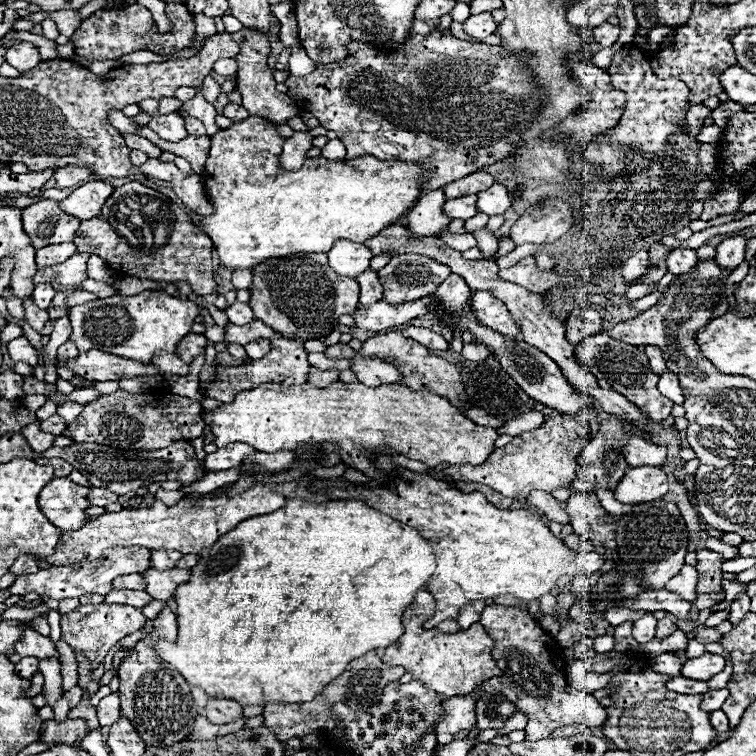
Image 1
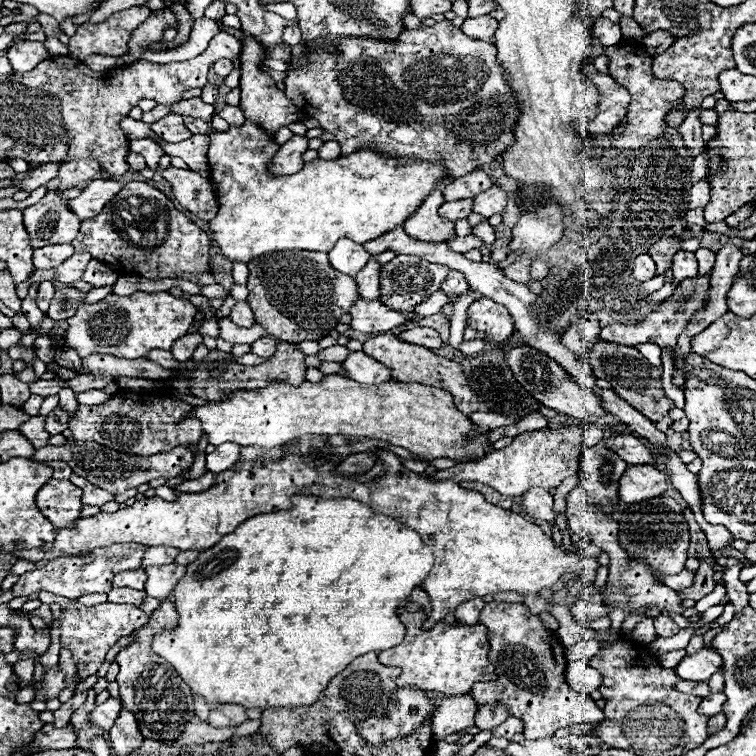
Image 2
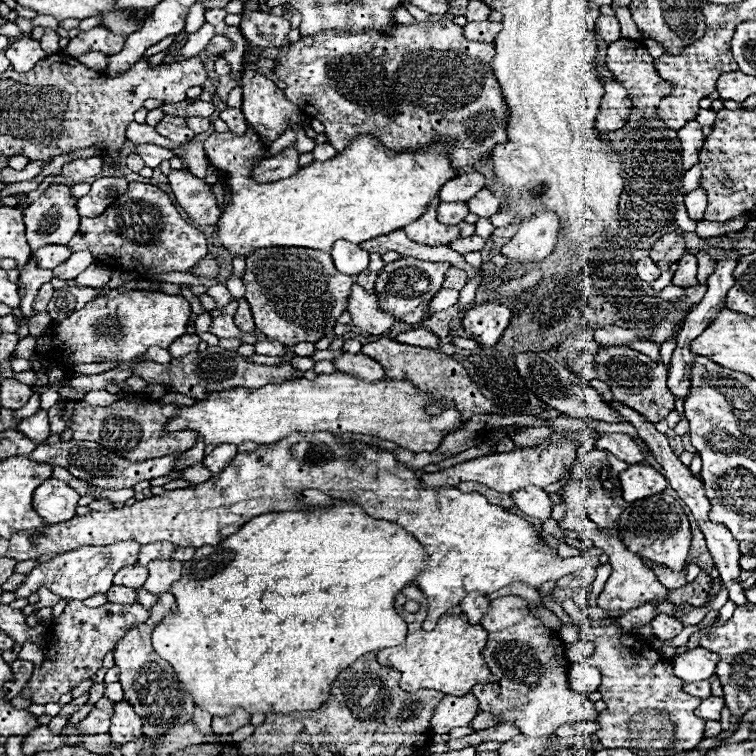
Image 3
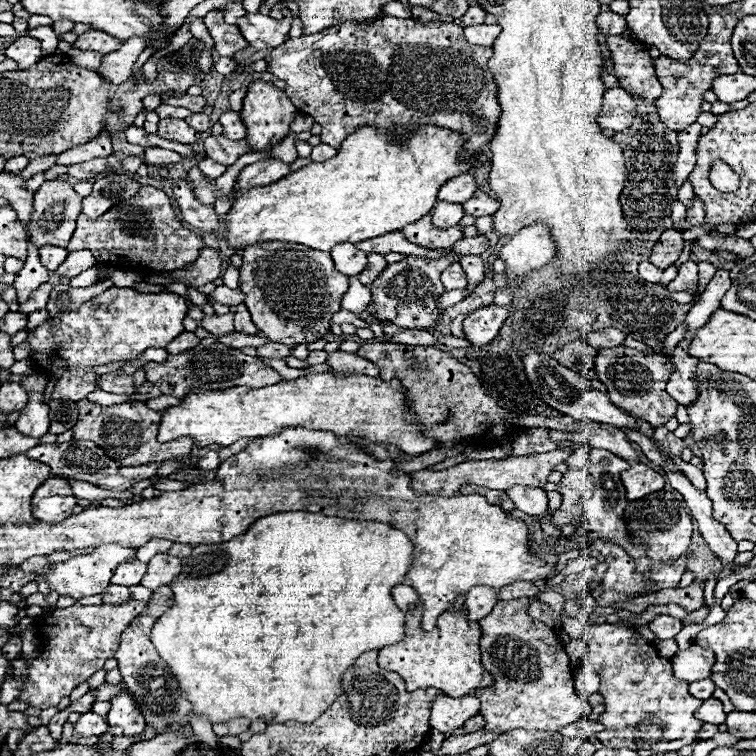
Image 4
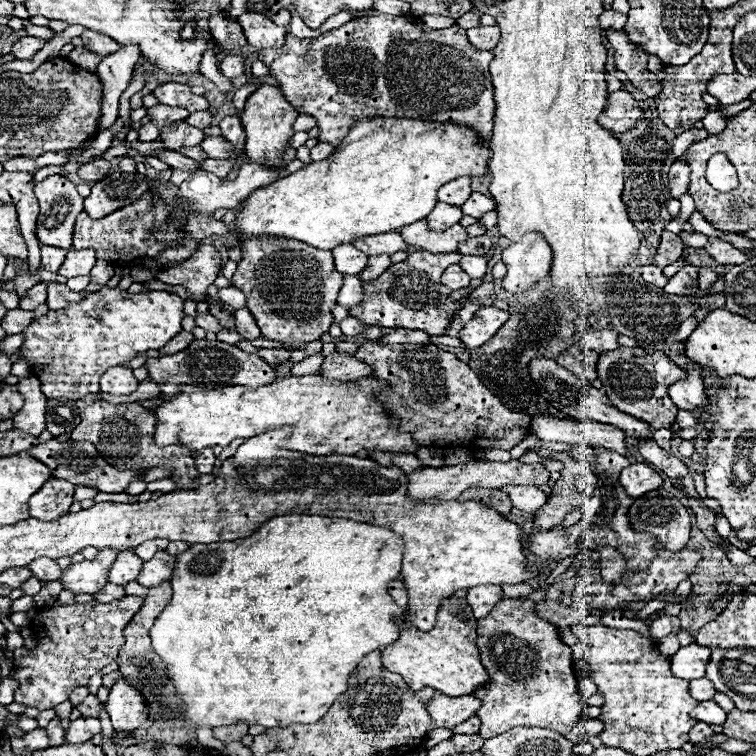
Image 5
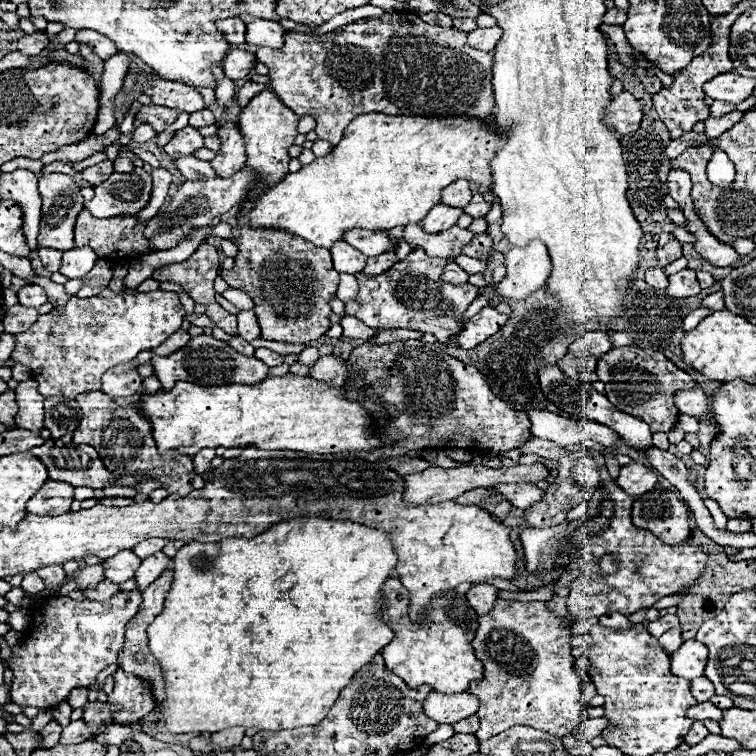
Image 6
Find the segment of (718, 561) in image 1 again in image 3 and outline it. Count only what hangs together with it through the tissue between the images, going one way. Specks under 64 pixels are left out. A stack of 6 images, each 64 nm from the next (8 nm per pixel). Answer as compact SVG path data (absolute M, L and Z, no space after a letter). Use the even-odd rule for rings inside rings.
M700 572L696 576L694 582L678 588L678 590L668 590L668 602L680 606L680 604L688 604L692 608L702 606L708 600L708 590L710 590L710 578L706 572Z

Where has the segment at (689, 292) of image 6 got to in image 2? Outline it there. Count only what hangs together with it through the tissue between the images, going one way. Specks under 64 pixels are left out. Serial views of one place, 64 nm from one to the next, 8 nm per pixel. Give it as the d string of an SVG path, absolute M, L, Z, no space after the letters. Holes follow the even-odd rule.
M678 252L676 258L672 260L672 272L674 272L674 282L680 284L686 278L696 278L698 262L694 258L694 252Z

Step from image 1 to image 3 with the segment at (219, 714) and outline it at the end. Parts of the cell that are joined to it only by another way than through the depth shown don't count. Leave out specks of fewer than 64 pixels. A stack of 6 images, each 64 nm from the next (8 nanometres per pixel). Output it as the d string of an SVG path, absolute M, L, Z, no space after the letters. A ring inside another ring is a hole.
M234 710L232 716L226 718L214 718L212 720L212 730L216 734L232 734L236 730L240 730L242 726L246 726L250 722L250 716L244 710Z

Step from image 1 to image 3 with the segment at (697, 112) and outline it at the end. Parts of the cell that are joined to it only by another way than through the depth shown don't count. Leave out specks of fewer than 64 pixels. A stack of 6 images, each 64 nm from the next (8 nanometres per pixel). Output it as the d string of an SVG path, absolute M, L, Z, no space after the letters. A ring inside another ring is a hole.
M694 120L688 122L682 130L678 130L678 138L682 142L682 170L690 170L698 162L698 150L702 150L704 134L702 126Z

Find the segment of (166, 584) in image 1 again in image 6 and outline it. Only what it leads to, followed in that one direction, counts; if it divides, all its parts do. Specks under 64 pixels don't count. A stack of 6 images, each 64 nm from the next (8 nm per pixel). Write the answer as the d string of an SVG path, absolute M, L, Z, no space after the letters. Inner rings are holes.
M162 552L152 554L150 558L144 558L140 568L136 570L136 576L134 576L138 588L144 590L146 586L150 586L150 582L154 582L168 568L168 562L170 562L170 558L164 556Z

